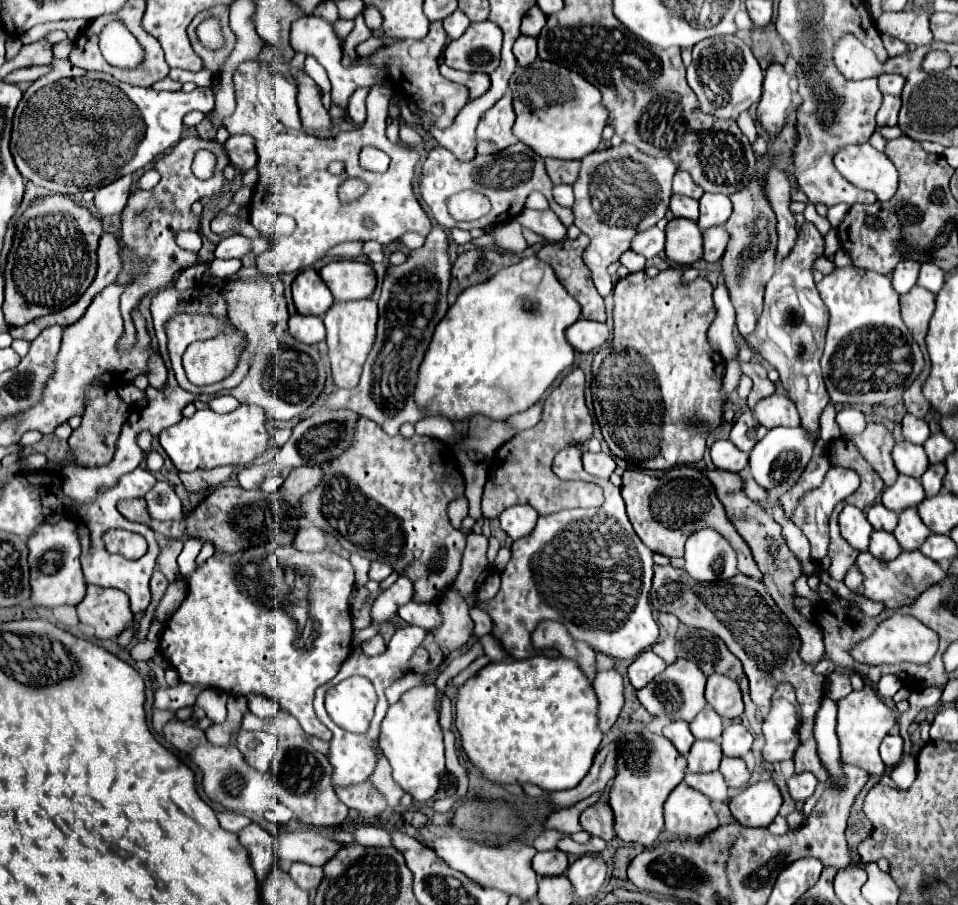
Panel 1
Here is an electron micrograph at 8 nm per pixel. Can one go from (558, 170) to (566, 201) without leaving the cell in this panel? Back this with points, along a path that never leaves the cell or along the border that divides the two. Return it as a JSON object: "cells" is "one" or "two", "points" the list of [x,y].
{"cells":"two","points":[[554,186],[562,184],[573,186]]}

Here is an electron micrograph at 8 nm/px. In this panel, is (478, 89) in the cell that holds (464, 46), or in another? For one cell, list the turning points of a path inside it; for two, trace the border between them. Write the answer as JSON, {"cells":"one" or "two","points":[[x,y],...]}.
{"cells":"two","points":[[443,63],[447,65],[447,67],[452,67],[453,69],[459,71],[466,71],[469,73],[479,72],[490,74]]}

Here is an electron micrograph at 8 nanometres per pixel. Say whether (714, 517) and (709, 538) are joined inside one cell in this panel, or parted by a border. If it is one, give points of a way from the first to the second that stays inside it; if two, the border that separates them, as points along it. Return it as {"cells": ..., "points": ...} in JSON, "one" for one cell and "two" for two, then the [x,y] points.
{"cells":"two","points":[[684,557],[685,543],[695,531],[706,528],[715,529],[715,531],[718,531],[723,537],[727,538],[731,547],[736,551],[739,573]]}

